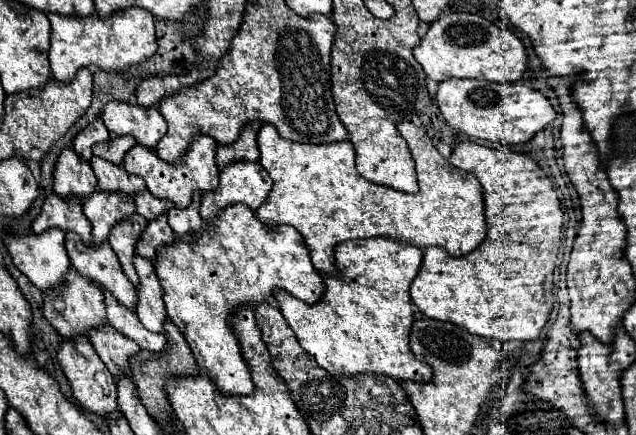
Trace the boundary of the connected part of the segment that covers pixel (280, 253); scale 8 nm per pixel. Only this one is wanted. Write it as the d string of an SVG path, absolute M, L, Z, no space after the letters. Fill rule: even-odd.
M235 203L231 207L225 207L219 211L219 215L213 219L213 225L205 225L201 231L187 233L183 237L177 237L171 245L163 245L157 249L155 255L155 273L159 277L159 283L163 287L163 301L167 309L167 317L179 327L185 341L189 343L197 367L205 375L211 377L211 381L227 395L249 395L253 393L253 381L247 363L241 357L239 341L233 335L233 329L229 327L229 317L235 307L243 303L263 303L273 299L273 289L285 289L293 297L305 301L305 303L317 303L323 297L325 285L317 269L311 265L309 251L305 247L303 237L297 229L289 225L277 225L277 227L265 227L261 221L257 221L255 213L243 205Z

